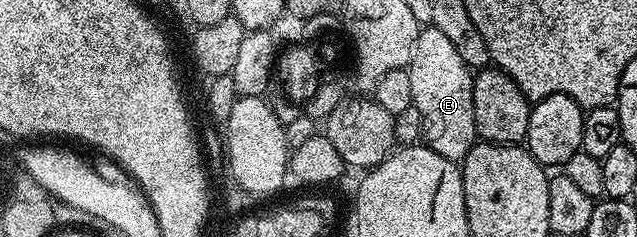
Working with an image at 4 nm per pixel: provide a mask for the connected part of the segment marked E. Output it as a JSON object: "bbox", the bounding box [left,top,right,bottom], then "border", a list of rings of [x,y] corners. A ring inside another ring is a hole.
{"bbox":[407,27,479,163],"border":[[[428,27],[422,28],[415,39],[415,51],[411,55],[409,64],[407,66],[409,74],[411,75],[411,95],[413,96],[413,108],[419,111],[421,116],[421,136],[423,143],[431,151],[435,151],[439,155],[443,155],[443,159],[448,161],[456,161],[458,163],[464,162],[465,156],[471,152],[473,146],[478,144],[479,138],[477,136],[477,128],[475,127],[475,103],[473,102],[473,78],[474,74],[471,72],[469,65],[463,63],[463,55],[459,55],[459,51],[455,51],[455,46],[451,43],[451,39],[447,39],[447,35],[443,35],[443,31],[438,29],[431,29]]]}

